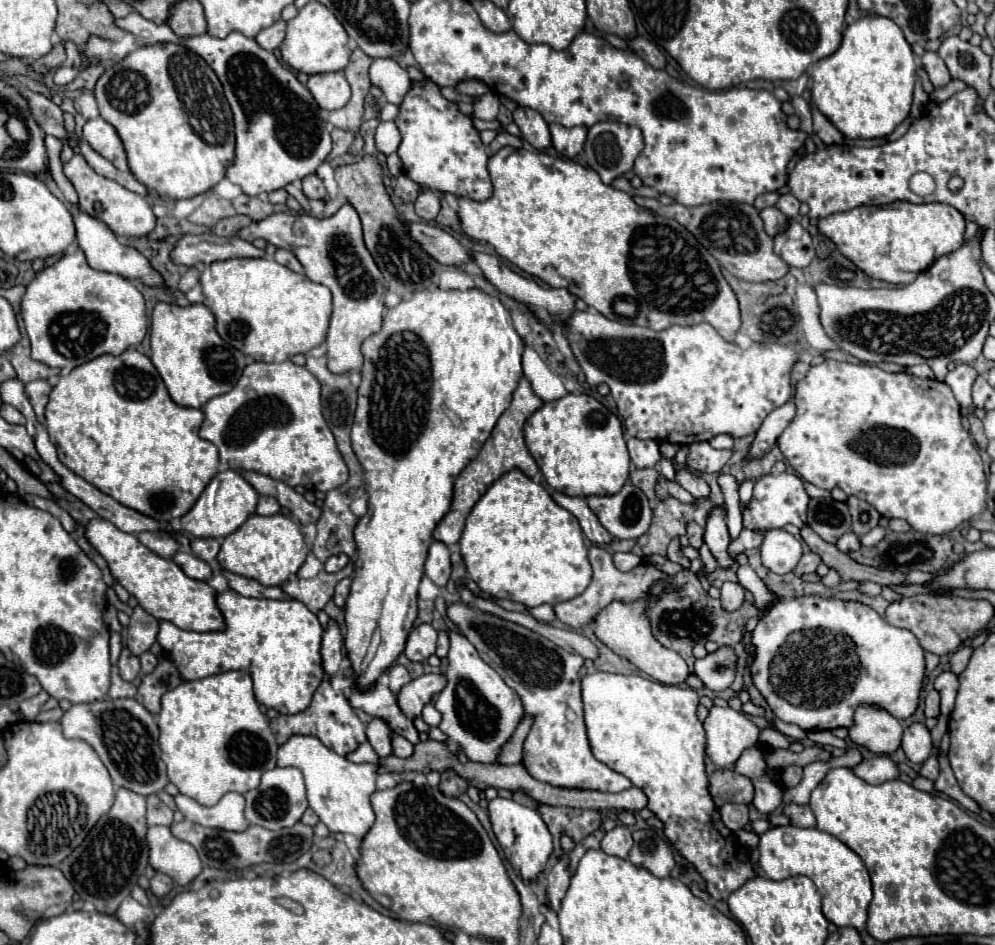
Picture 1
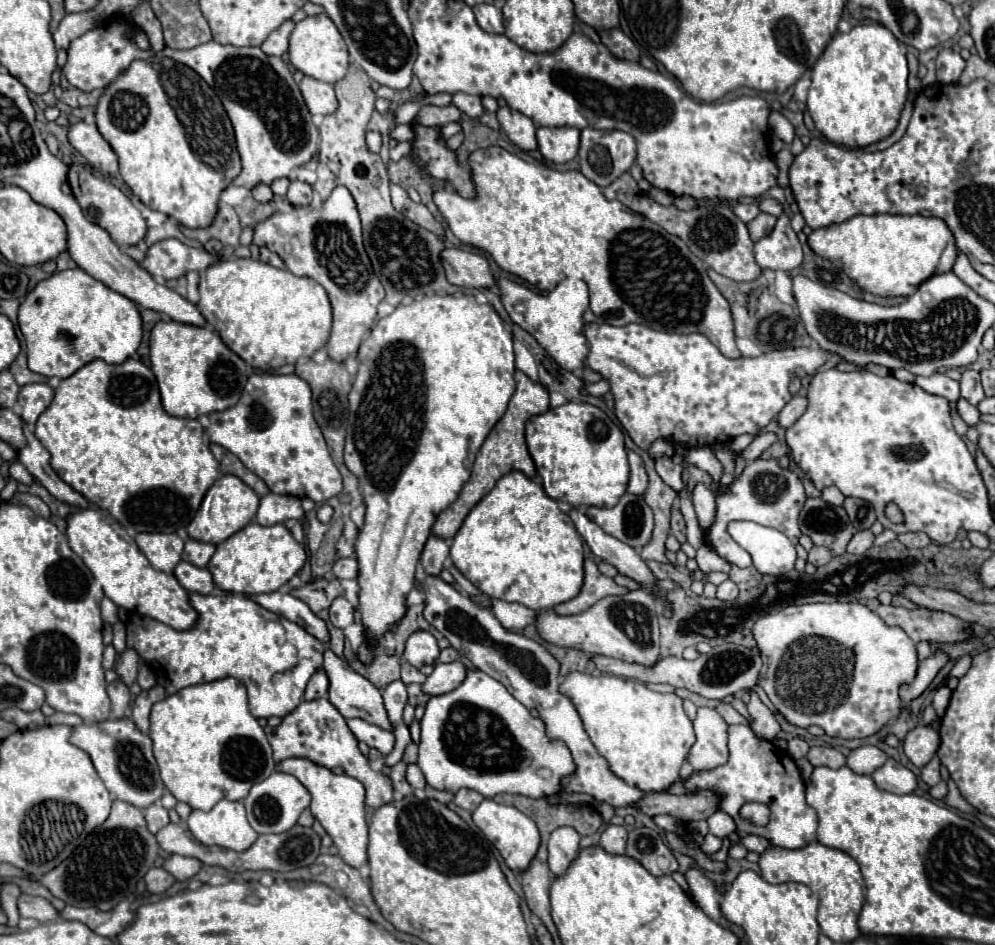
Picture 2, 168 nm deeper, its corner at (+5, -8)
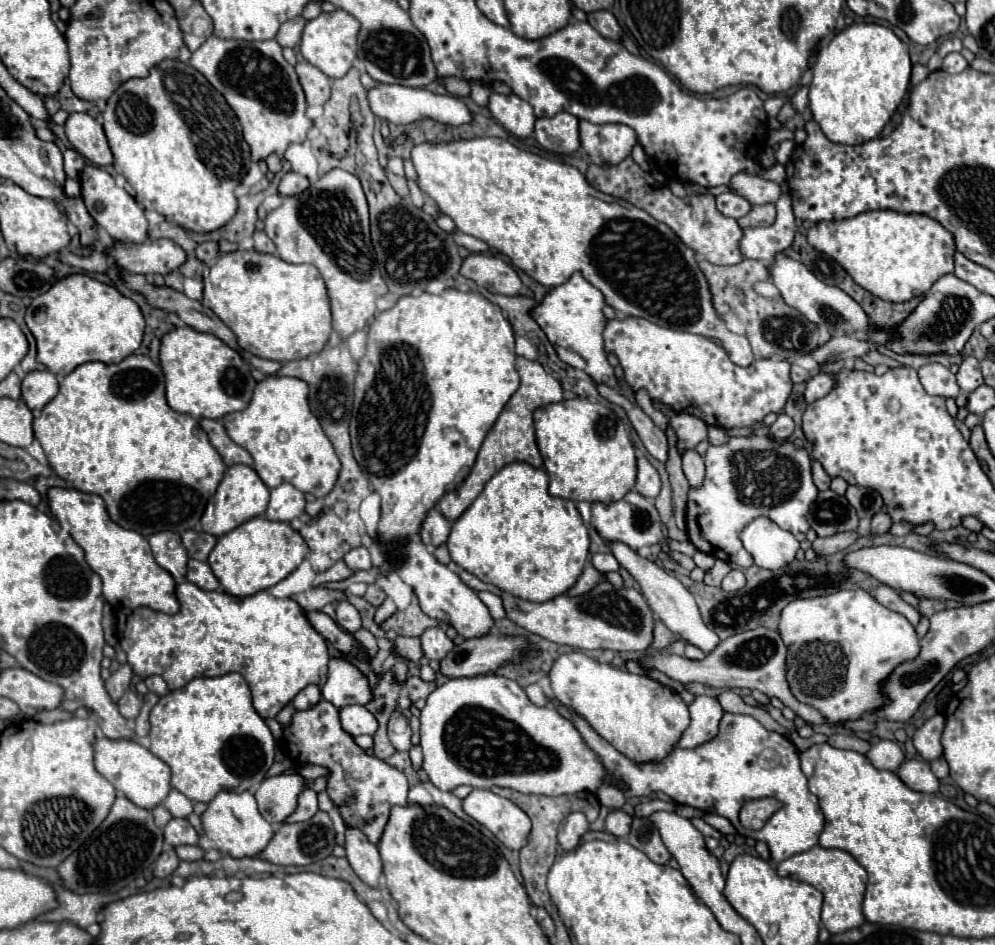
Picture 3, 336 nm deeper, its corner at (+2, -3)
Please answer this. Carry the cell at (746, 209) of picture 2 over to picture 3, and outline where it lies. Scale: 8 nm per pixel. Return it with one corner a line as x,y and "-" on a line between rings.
722,193
716,197
716,209
724,215
724,217
734,217
734,219
740,219
744,217
748,211
750,211
750,203
740,197
740,195
734,195
734,193

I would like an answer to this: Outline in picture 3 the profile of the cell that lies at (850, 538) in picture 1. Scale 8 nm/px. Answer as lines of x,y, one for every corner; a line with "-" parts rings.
880,511
872,517
872,533
888,533
892,525
892,519
886,511

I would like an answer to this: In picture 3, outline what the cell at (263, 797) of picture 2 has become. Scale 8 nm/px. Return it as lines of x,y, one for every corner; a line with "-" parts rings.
298,773
276,775
276,777
264,779
254,793
254,797
258,801
260,815
268,823
282,823
296,809
298,793
304,787
310,787
316,793
320,793
326,789
326,781
328,781
328,777
318,777
316,781
306,783

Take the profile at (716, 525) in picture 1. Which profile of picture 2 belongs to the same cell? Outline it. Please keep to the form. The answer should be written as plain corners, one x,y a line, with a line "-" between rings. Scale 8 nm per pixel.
697,484
693,490
693,506
695,506
701,534
707,544
707,526
711,526
711,522
715,522
715,494
711,492
711,488

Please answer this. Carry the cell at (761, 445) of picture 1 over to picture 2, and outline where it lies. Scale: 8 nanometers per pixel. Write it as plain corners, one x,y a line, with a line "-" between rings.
793,396
791,402
785,404
785,408
779,412
777,416
777,424
781,428
787,428
791,424
795,424
799,420
799,416
805,412
807,408
807,398
801,398
801,396

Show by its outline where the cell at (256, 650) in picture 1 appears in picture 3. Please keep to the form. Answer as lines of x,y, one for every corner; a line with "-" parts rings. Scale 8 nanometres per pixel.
190,581
176,585
176,599
180,603
180,611
174,615
148,607
138,607
132,611
116,609
120,647
128,655
128,665
138,677
146,679
150,675
160,675
168,683
168,689
174,691
196,677
218,677
236,671
246,677
252,691
254,709
262,719
276,717
280,709
284,709
304,687
322,687
326,683
330,661
326,639
310,625
306,611
296,601
272,597
268,591
260,591
250,597
232,597
222,591
204,591

